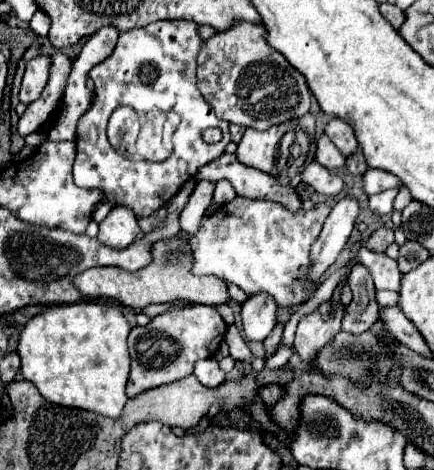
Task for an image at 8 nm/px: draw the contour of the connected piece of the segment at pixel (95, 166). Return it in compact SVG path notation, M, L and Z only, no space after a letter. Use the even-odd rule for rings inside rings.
M156 21L146 25L146 27L133 28L130 29L130 31L120 33L120 39L118 39L118 43L116 43L116 49L112 51L112 57L108 57L108 61L102 61L100 65L94 65L94 67L90 69L90 73L88 73L88 77L94 81L94 95L92 95L92 105L90 105L88 111L78 119L78 127L76 127L76 149L78 149L78 153L76 153L76 161L74 161L74 181L76 181L78 187L100 189L102 195L104 195L104 199L110 201L114 207L118 207L118 205L120 205L120 207L128 207L128 209L134 211L136 217L148 217L148 215L152 215L154 211L158 211L160 207L164 207L164 205L180 191L180 187L182 187L188 179L192 179L192 177L198 173L198 169L200 169L202 165L208 165L208 163L216 161L216 157L220 157L220 155L224 153L226 145L230 143L228 121L220 121L220 119L212 113L212 107L204 101L204 97L202 97L202 93L200 93L200 89L198 89L196 53L200 53L202 45L204 45L204 39L198 35L198 25L192 23L192 21ZM120 105L128 105L128 107L166 107L166 111L176 111L176 113L182 117L182 121L180 121L180 125L178 125L178 129L176 129L176 135L174 135L174 151L172 151L172 155L170 155L166 161L152 163L152 161L146 161L146 159L134 159L134 157L130 157L126 151L116 151L116 149L108 143L108 139L106 139L106 123L108 123L108 117L112 115L112 111L114 111L116 107L120 107ZM210 127L220 127L220 129L222 129L224 135L222 135L222 141L220 141L220 143L210 145L210 143L206 143L206 141L202 139L202 131L206 131L206 129L210 129Z

